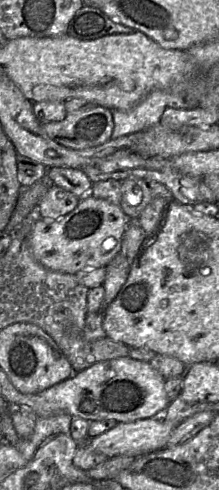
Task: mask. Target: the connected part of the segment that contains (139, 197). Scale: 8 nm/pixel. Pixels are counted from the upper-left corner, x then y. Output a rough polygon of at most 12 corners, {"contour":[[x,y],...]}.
{"contour":[[122,181],[120,206],[137,219],[155,198],[174,201],[160,182]]}

